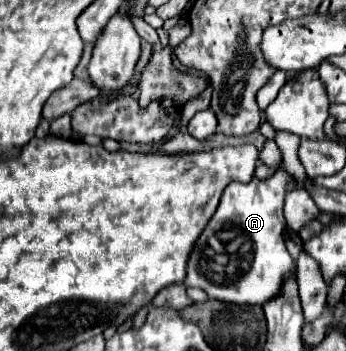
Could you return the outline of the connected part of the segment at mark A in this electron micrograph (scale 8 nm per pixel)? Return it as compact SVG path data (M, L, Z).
M284 169L264 181L254 177L250 183L230 183L216 213L194 243L184 285L200 287L212 299L238 305L262 305L278 295L278 287L294 269L294 259L284 245L286 219L282 213L282 193L290 185L294 179Z

